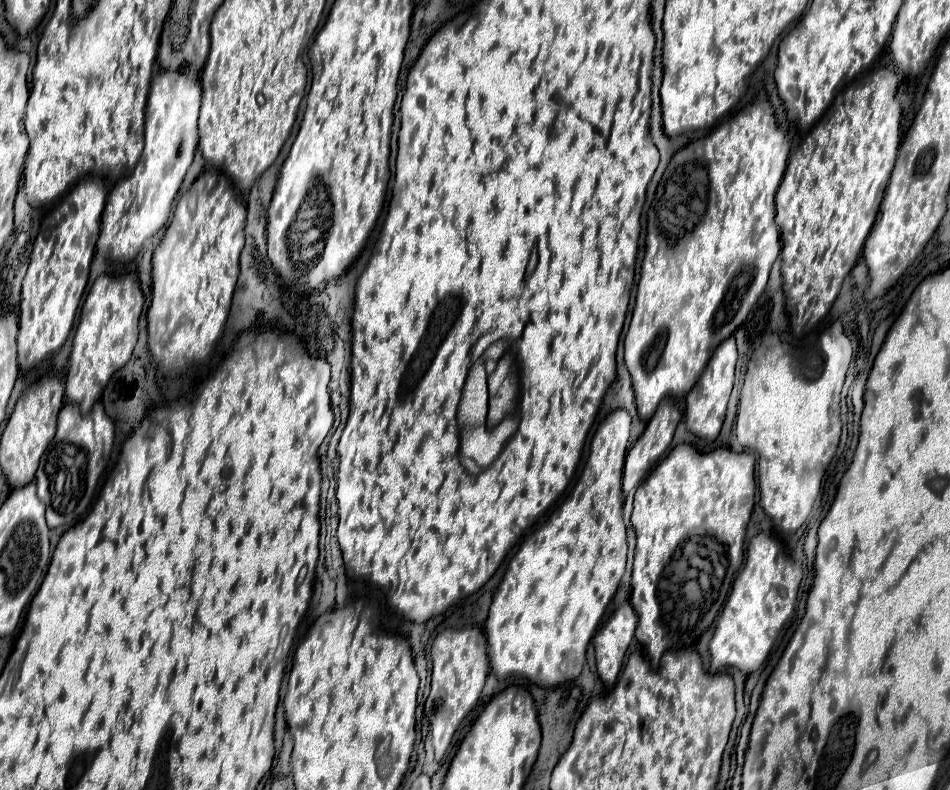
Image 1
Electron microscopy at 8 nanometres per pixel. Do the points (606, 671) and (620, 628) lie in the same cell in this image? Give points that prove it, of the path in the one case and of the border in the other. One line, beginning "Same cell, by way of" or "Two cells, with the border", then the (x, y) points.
Same cell, by way of (607, 672), (613, 670), (613, 659)

